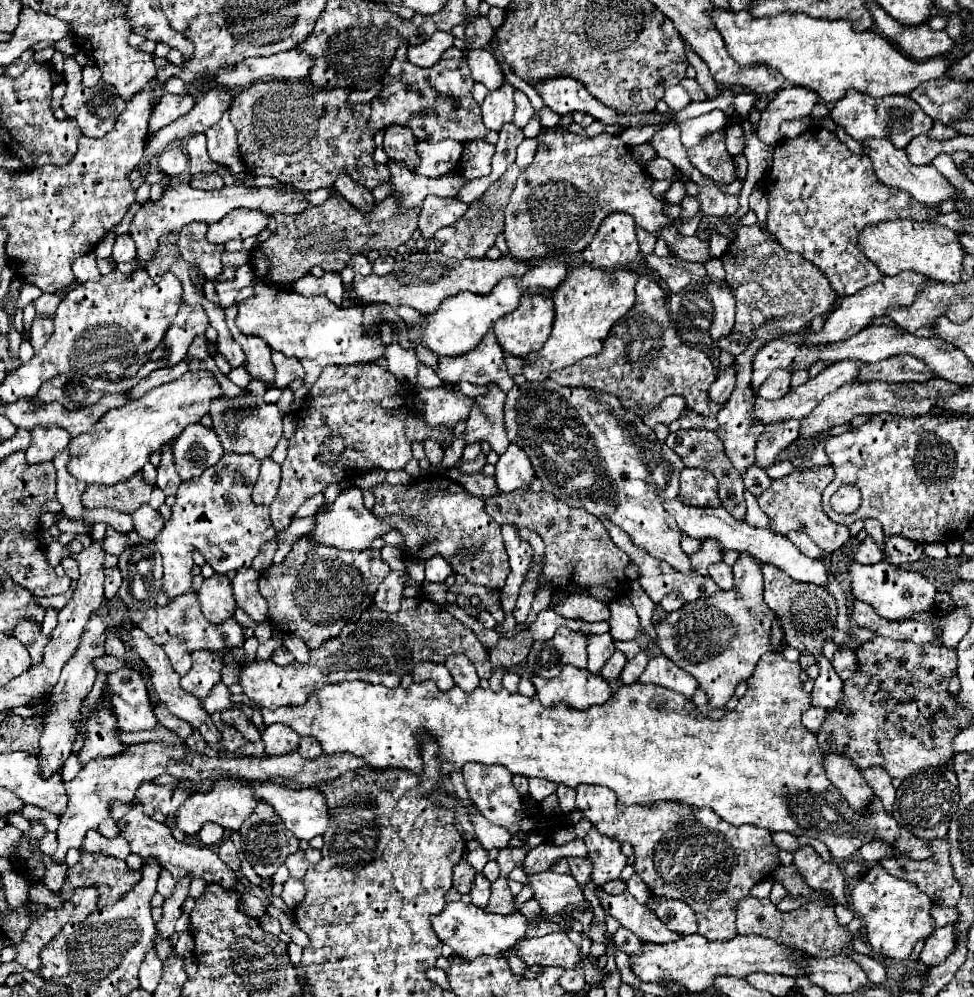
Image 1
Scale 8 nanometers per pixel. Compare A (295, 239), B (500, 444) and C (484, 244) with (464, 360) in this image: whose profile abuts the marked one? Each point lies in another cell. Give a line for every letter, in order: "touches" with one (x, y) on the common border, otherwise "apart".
A: apart
B: touches (497, 386)
C: apart

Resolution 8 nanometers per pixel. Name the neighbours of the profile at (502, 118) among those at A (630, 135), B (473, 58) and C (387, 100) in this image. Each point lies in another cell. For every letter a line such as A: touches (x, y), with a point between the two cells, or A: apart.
A: apart
B: touches (498, 88)
C: touches (481, 118)

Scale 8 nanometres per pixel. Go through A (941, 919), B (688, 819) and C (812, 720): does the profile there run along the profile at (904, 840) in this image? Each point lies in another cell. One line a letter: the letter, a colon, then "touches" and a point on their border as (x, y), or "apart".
A: apart
B: touches (699, 808)
C: touches (802, 724)

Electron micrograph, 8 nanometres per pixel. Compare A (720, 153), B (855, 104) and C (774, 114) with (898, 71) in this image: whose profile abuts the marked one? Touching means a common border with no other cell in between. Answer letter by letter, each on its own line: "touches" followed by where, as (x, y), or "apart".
A: apart
B: touches (869, 95)
C: touches (805, 88)

